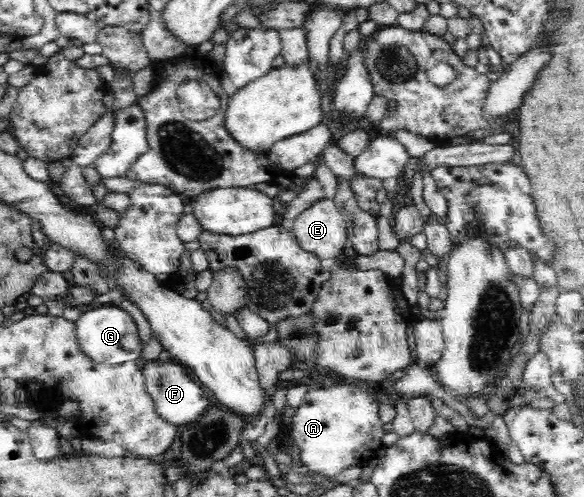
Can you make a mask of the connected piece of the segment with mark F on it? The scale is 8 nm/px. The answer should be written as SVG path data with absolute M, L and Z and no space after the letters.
M159 357L152 361L138 359L136 363L141 367L145 377L146 390L154 400L155 412L165 421L175 426L185 426L195 422L199 416L214 404L211 395L197 381L193 381L185 366L170 358L167 362L160 362Z

